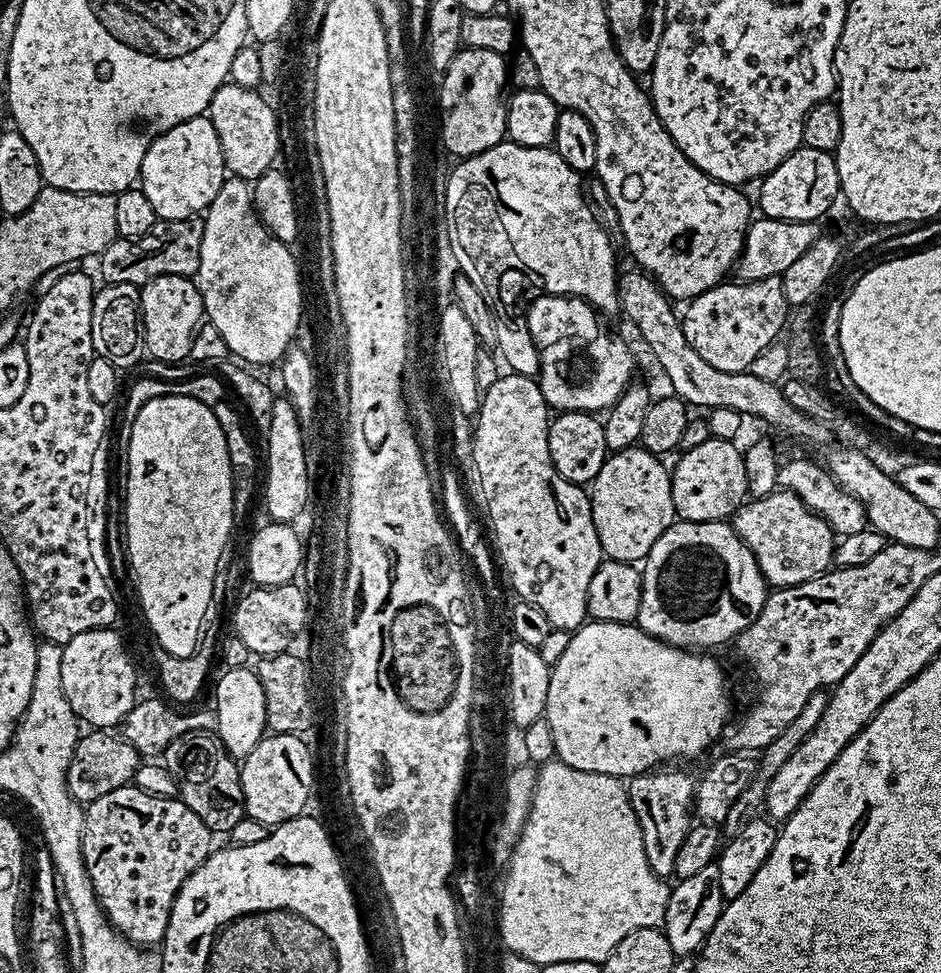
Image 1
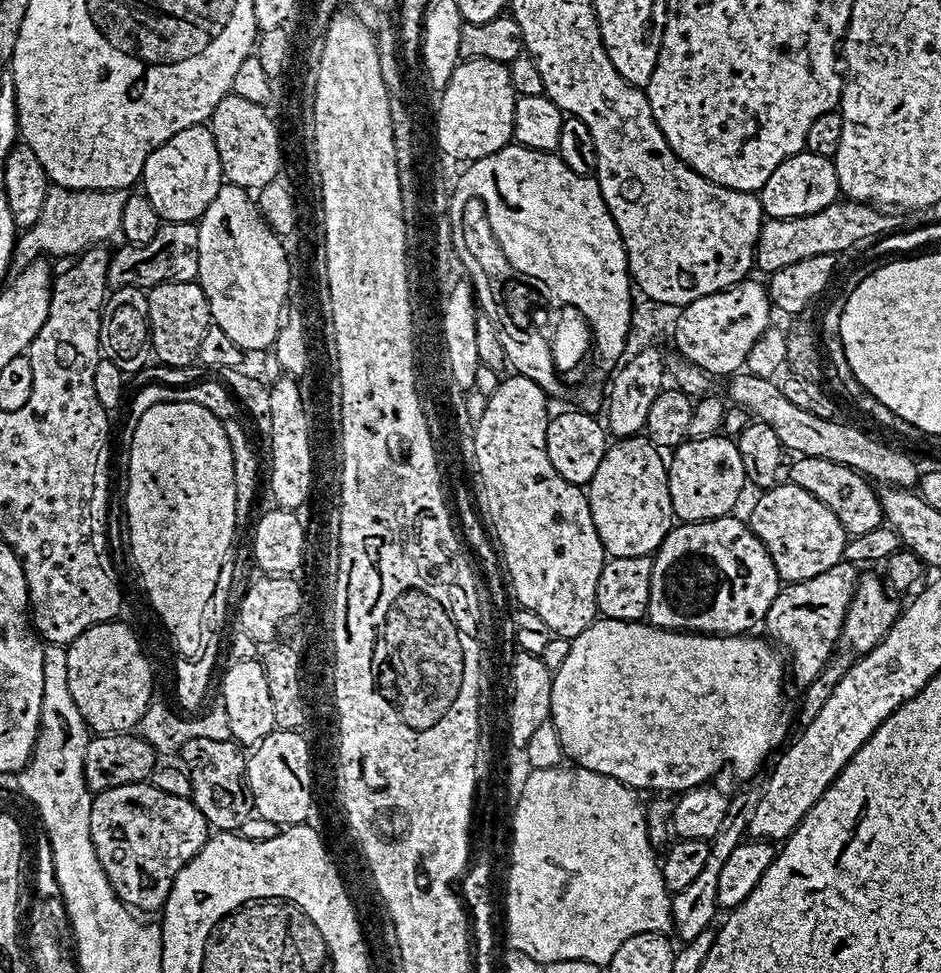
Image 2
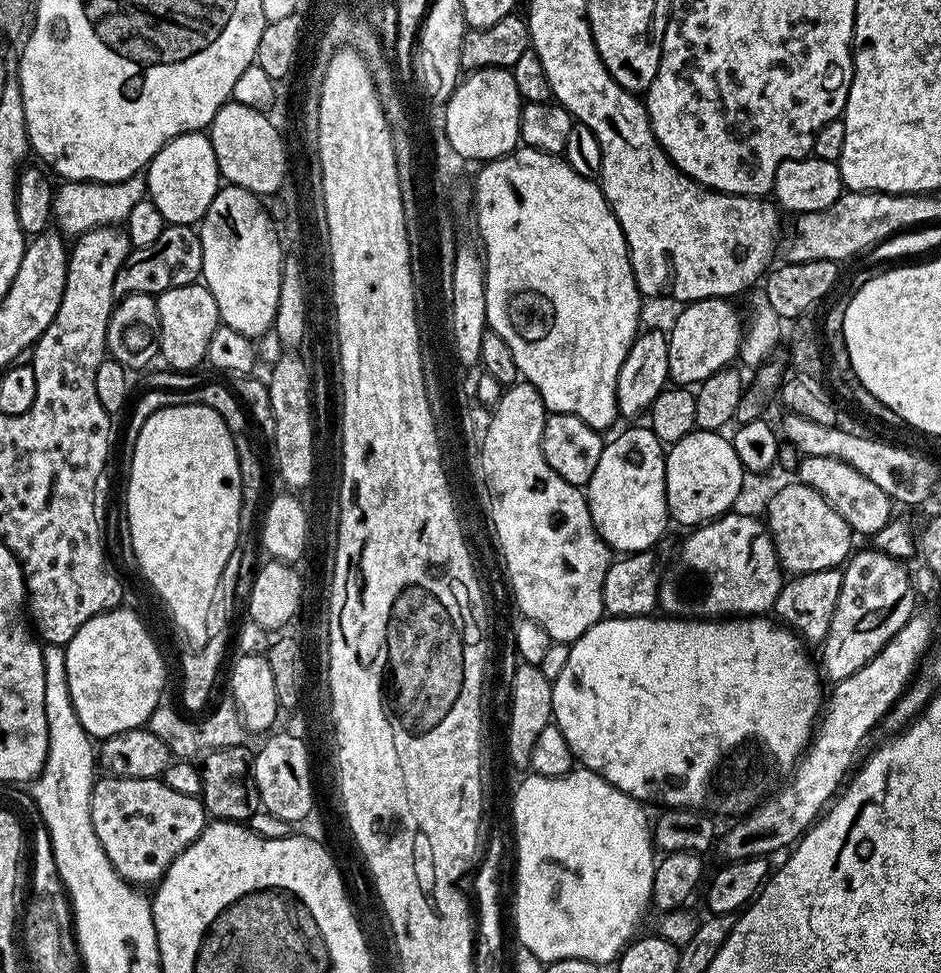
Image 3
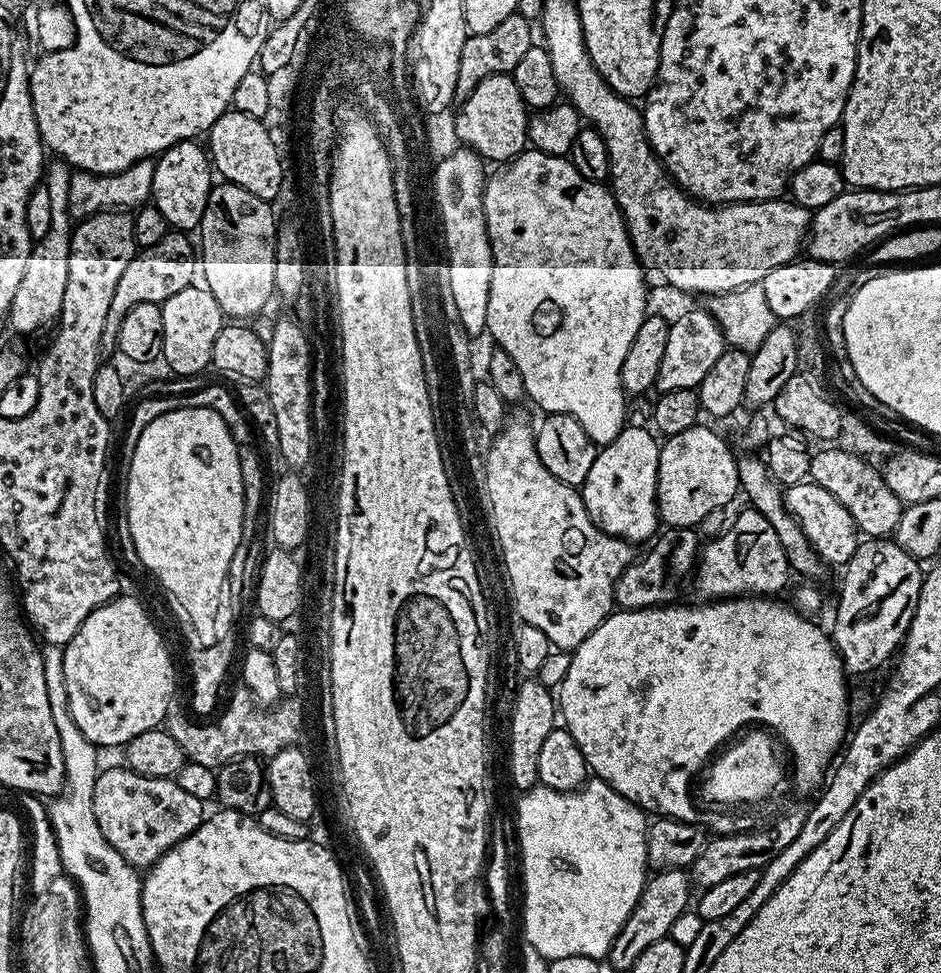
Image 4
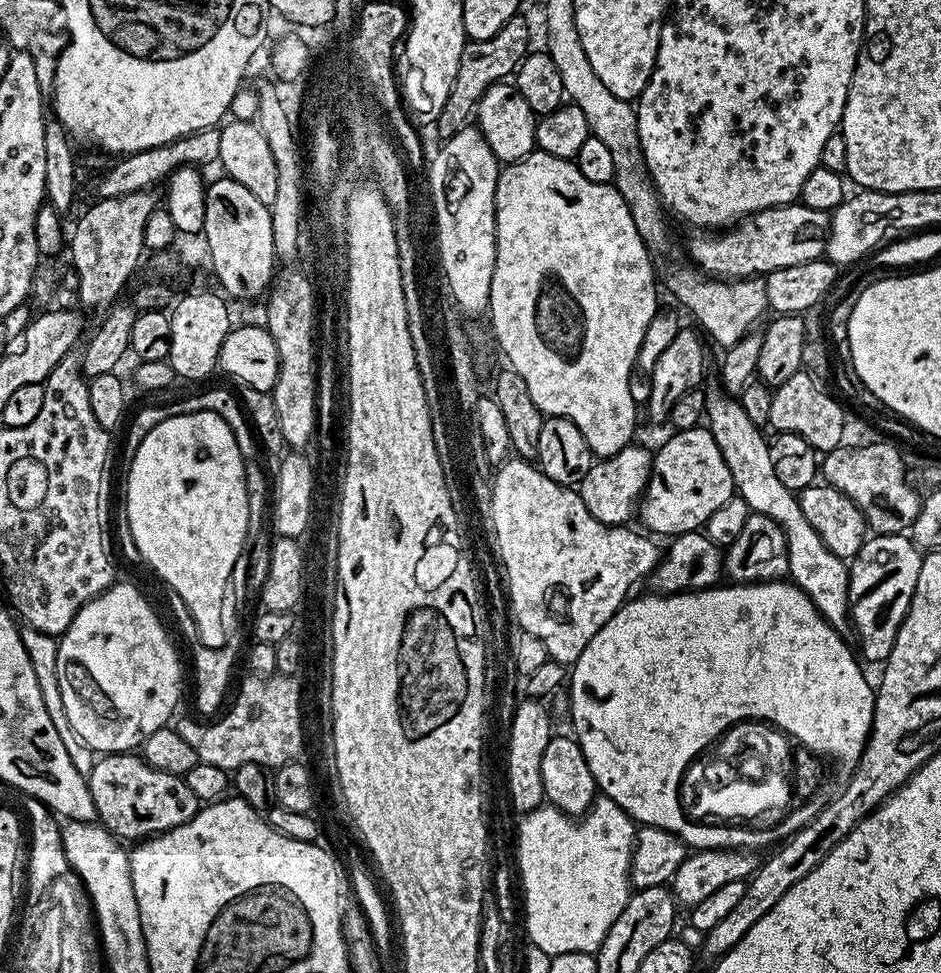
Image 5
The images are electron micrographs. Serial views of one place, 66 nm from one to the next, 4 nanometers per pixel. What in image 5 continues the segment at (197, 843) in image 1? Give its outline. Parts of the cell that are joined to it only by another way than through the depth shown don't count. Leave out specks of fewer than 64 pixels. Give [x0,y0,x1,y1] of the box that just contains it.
[87,754,202,842]

